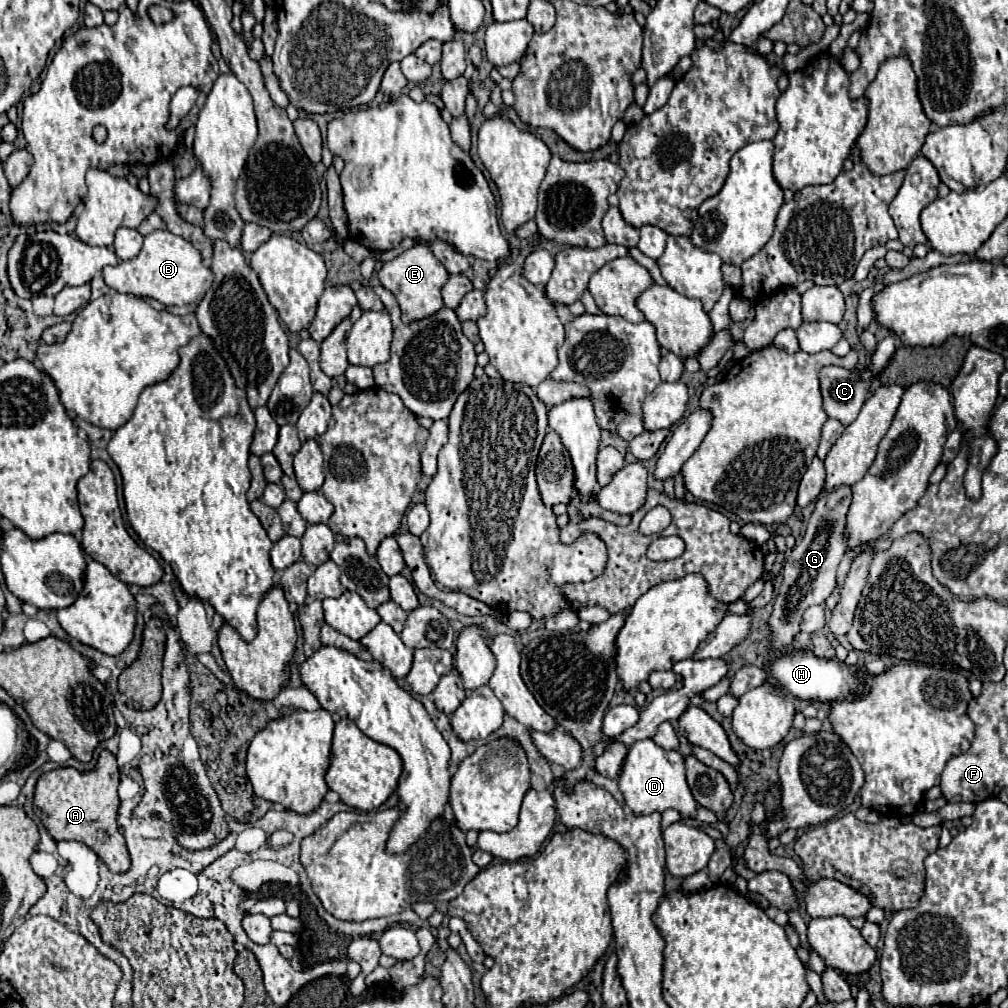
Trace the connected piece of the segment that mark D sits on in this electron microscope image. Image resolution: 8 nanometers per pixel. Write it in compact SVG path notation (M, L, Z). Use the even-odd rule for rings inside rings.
M651 739L637 741L623 763L619 775L619 789L625 797L625 805L635 815L649 815L653 811L663 813L665 809L675 809L683 819L693 819L697 815L697 801L691 795L691 789L685 781L683 755L679 751L663 751Z

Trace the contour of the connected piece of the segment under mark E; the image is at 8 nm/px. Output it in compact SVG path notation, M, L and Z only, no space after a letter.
M415 243L393 261L383 263L383 267L379 269L379 281L387 291L395 295L401 307L403 323L413 323L419 319L427 319L427 315L435 315L435 311L443 307L441 287L447 283L447 279L449 273L445 271L445 267L439 263L439 259L435 259L431 249L421 243Z

